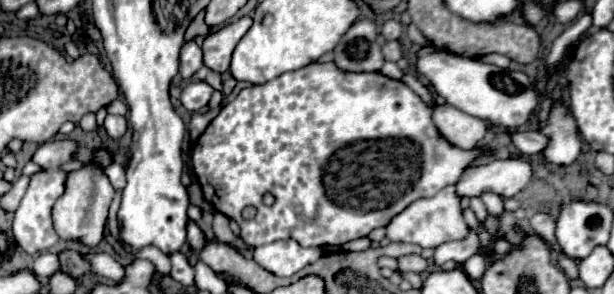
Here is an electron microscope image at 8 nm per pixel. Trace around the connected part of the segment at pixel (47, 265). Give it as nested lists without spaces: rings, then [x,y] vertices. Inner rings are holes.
[[[40,254],[36,260],[34,260],[34,274],[40,276],[40,278],[48,278],[50,274],[58,272],[60,270],[60,264],[58,264],[58,258],[56,254]]]

